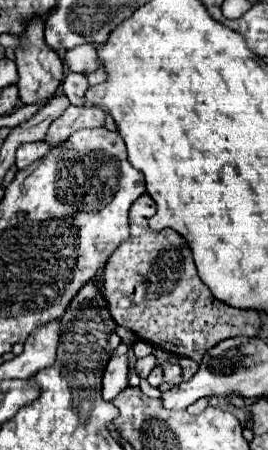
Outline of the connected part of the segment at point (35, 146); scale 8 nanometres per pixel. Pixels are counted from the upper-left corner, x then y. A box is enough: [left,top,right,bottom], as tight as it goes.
[16,141,50,169]

